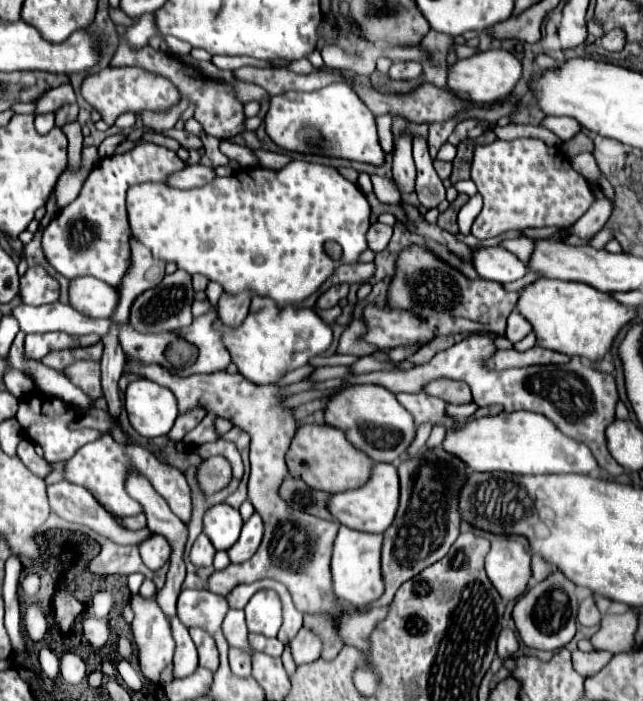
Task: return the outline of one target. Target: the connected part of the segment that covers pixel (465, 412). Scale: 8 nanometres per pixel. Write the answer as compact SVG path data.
M448 403L446 405L446 415L450 419L454 419L454 421L462 421L462 419L468 419L476 409L478 409L476 403L468 403L468 405L452 405L452 403Z

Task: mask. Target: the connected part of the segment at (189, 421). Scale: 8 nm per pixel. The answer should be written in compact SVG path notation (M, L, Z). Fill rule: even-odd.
M202 405L184 411L184 413L176 419L176 423L174 423L172 431L168 433L168 437L174 439L174 441L180 441L180 439L184 437L184 433L188 433L190 429L194 429L194 427L200 423L200 419L202 419L204 415L206 415L206 409L204 409Z

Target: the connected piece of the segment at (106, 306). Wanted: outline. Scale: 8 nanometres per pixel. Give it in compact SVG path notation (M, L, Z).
M96 277L70 281L70 305L88 317L108 319L118 307L118 291Z

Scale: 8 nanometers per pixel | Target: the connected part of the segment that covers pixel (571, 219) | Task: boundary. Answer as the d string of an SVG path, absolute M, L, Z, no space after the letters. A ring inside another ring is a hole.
M522 137L522 139L512 139L512 141L496 139L488 145L476 145L470 179L476 183L476 187L482 187L480 195L484 197L484 207L472 223L472 235L476 239L490 239L490 237L498 237L506 231L526 229L526 227L568 229L596 201L590 185L586 183L586 179L580 173L576 173L572 169L568 157L562 155L560 149L548 147L544 141L532 139L532 137Z

